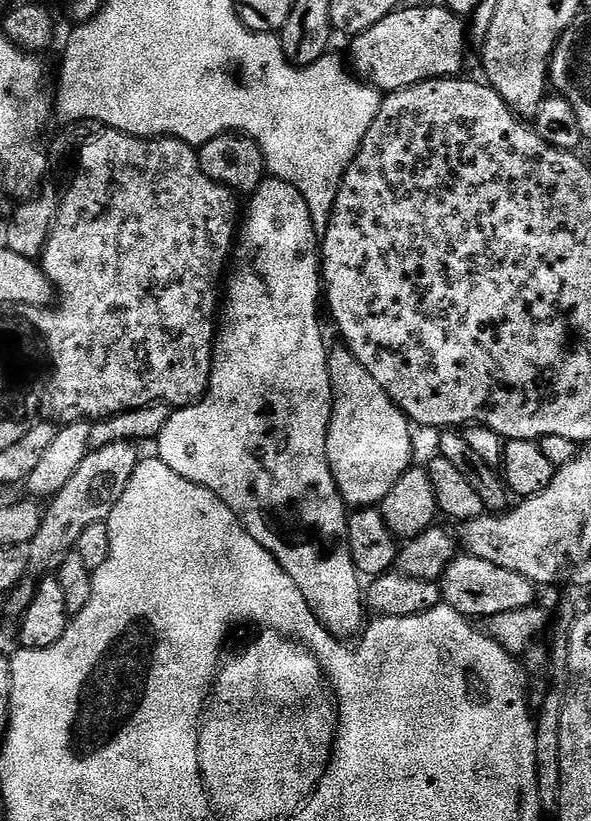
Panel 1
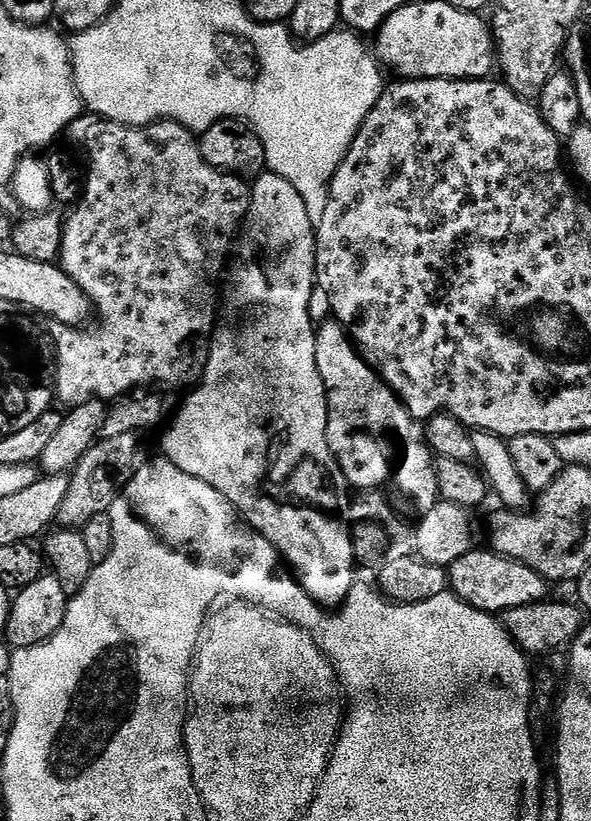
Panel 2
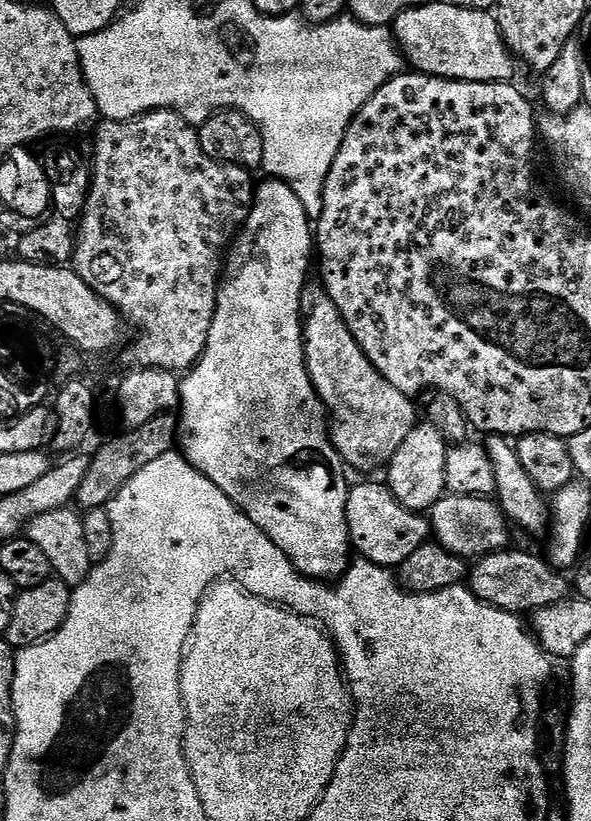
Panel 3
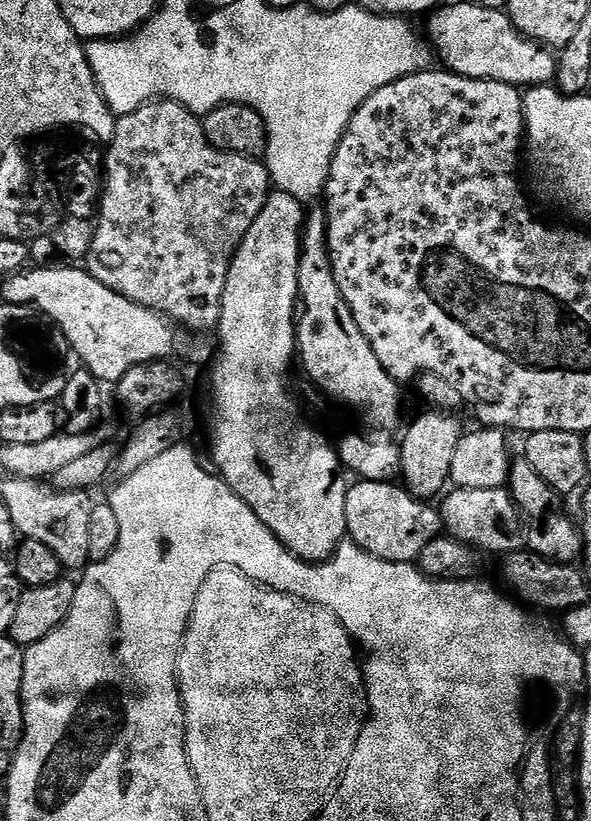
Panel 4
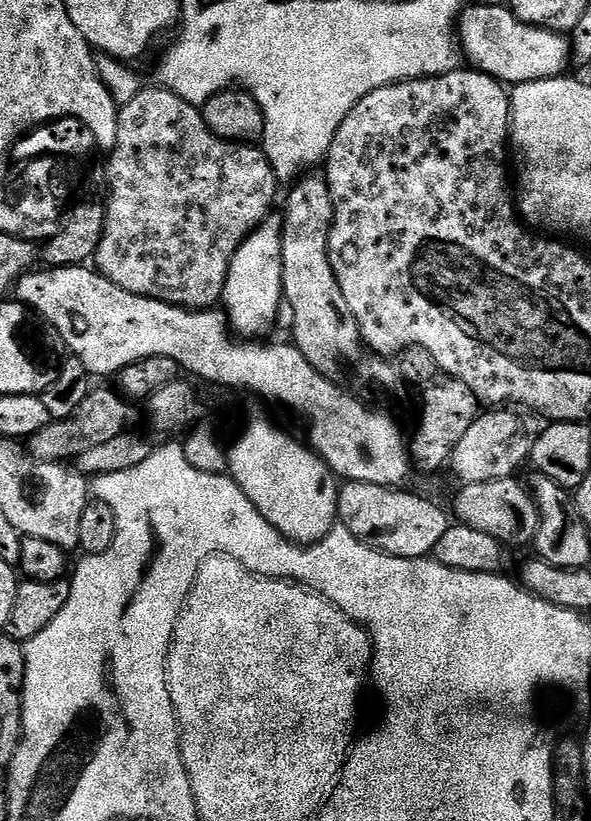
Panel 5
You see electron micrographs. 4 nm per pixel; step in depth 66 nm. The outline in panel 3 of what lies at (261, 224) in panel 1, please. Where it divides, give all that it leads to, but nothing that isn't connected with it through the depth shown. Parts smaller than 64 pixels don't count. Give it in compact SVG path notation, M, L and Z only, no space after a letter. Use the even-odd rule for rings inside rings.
M265 179L265 184L255 189L252 198L252 209L246 218L244 227L240 229L230 251L226 256L226 263L220 281L220 293L216 296L216 309L214 310L214 322L210 326L210 338L206 342L206 350L200 355L200 360L195 368L191 369L180 380L178 404L180 400L180 412L178 411L178 448L185 460L192 467L197 468L230 502L234 502L246 515L290 558L290 562L296 570L307 576L310 580L332 582L344 575L350 567L350 541L348 538L348 523L346 522L346 502L348 501L348 489L350 487L349 473L346 471L344 459L336 452L330 435L330 417L328 409L316 393L312 379L306 366L304 357L304 320L302 312L300 316L300 303L304 300L304 287L308 284L308 267L314 264L314 228L310 223L302 202L298 202L298 194L290 190L288 184L281 180Z

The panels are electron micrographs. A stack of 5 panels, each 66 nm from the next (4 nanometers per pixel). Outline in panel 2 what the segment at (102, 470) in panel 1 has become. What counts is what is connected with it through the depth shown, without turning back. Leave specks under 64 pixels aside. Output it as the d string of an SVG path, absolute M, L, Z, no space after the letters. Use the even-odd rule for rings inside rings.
M137 433L106 436L97 440L90 450L86 450L78 466L72 469L68 482L66 499L58 510L55 523L64 530L82 530L90 518L109 512L114 502L124 491L134 474L145 463L144 444Z

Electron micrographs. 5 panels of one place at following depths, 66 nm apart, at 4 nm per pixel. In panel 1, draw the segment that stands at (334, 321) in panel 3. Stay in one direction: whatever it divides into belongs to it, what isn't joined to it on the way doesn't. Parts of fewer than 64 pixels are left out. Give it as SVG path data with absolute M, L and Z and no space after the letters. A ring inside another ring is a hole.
M347 346L333 347L328 353L328 369L330 370L330 382L332 383L332 417L328 427L326 438L326 458L332 471L334 482L340 491L340 497L344 499L349 509L377 507L394 490L394 482L402 478L409 468L413 467L412 460L412 431L413 425L408 415L397 406L378 386L378 381L354 358L354 354Z

